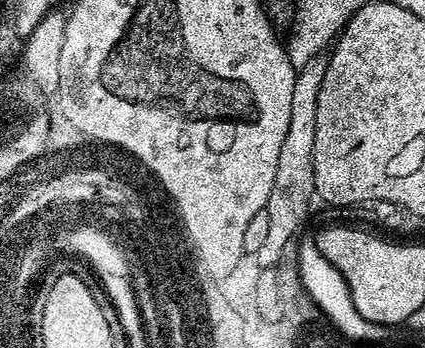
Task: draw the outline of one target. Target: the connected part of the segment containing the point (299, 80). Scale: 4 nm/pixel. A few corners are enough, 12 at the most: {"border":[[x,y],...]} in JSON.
{"border":[[328,58],[295,77],[291,119],[267,237],[255,256],[274,268],[315,200],[315,109]]}

